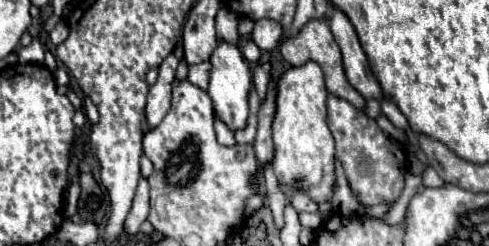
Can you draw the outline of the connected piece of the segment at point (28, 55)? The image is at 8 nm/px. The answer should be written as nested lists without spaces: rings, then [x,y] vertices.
[[[33,40],[27,48],[21,48],[19,50],[19,62],[21,64],[43,64],[43,48],[41,48],[41,42],[39,40]]]

